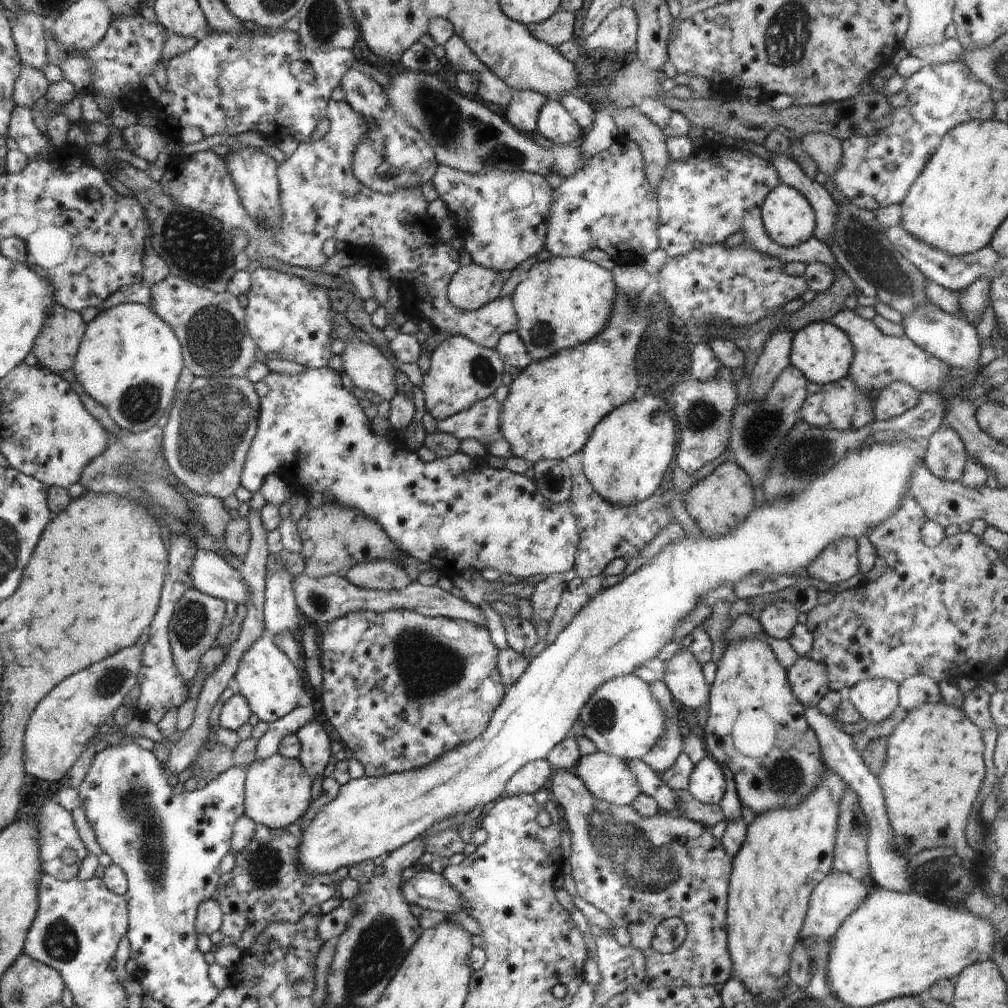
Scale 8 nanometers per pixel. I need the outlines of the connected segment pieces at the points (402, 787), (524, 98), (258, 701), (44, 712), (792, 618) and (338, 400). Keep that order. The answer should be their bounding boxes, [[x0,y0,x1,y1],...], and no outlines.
[[297,438,925,876],[506,90,548,135],[233,633,305,725],[25,643,144,783],[757,601,799,640],[240,367,580,578]]

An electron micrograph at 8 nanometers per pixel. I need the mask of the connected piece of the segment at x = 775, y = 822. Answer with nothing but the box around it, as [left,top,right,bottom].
[726,766,846,1006]

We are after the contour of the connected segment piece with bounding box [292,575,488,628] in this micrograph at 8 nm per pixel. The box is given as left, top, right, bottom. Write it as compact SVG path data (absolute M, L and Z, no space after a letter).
M302 575L295 578L292 582L296 604L307 622L315 624L317 627L332 620L337 620L346 616L350 612L360 612L360 610L370 610L382 613L386 610L414 610L418 614L428 617L443 617L454 620L464 620L474 622L482 628L488 628L485 617L480 614L478 606L464 598L453 596L440 586L422 586L419 583L412 583L404 590L378 591L359 588L349 582L346 577L340 578L336 575L326 576L326 578L310 578Z

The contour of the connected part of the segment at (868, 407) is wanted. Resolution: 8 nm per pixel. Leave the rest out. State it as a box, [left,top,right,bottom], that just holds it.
[799,376,875,430]

